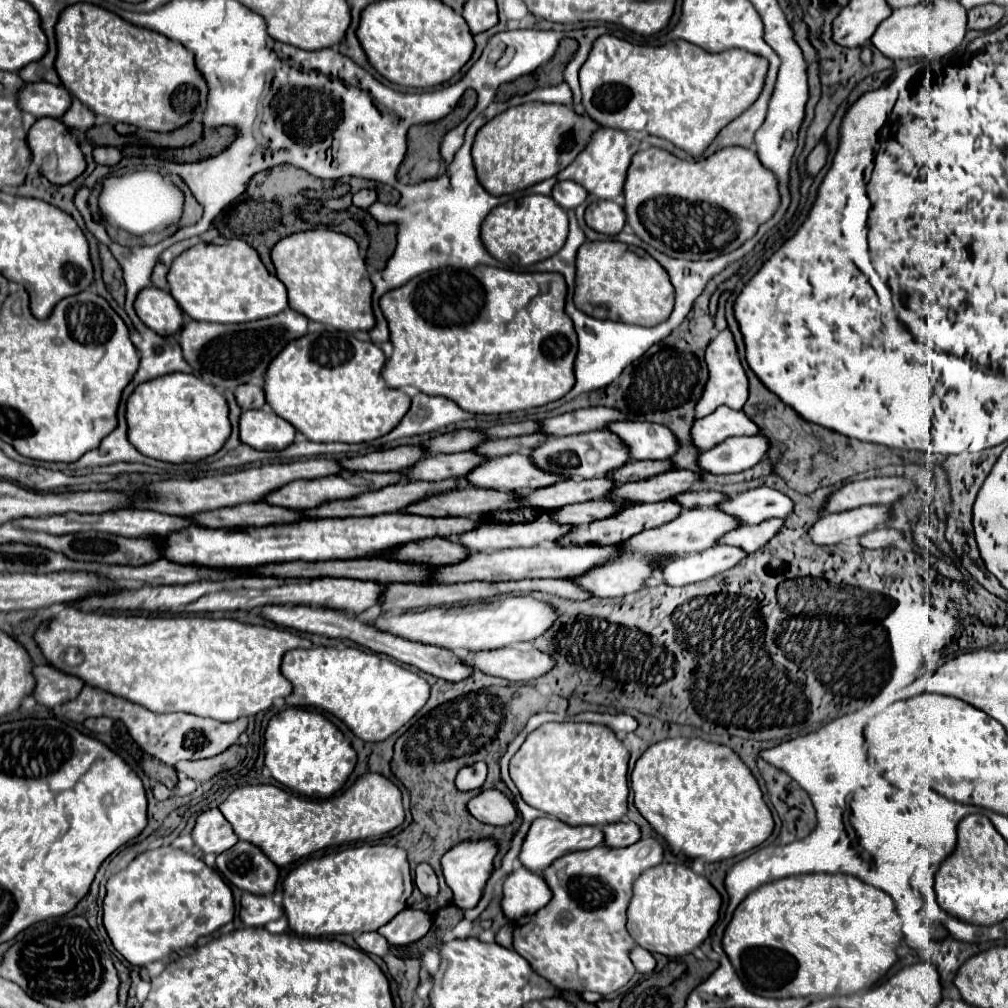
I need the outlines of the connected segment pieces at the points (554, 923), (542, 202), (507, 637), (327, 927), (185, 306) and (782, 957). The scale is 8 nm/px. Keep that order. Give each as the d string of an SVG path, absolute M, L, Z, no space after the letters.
M646 837L630 847L608 847L600 845L588 851L574 851L568 853L552 863L542 875L550 885L554 897L552 901L532 915L530 923L520 929L514 937L514 949L534 967L538 975L548 979L560 991L596 991L608 995L622 985L626 985L632 975L636 973L630 951L636 947L636 941L626 931L626 909L632 899L632 883L642 875L642 871L656 867L664 859L664 847L658 839Z
M526 195L524 199L514 199L504 205L498 205L482 223L482 241L488 253L498 261L504 261L506 265L532 265L544 261L560 251L566 237L568 215L548 195Z
M498 597L490 603L468 603L468 605L452 605L452 607L432 607L424 611L406 611L400 615L380 613L372 625L380 631L428 643L444 649L468 649L468 651L482 651L482 649L500 649L506 645L524 643L542 635L552 621L556 619L556 611L552 605L536 601L532 597Z
M360 845L300 863L288 873L282 889L290 929L298 935L322 937L378 931L406 909L414 885L406 849Z
M230 239L224 245L198 243L184 251L170 267L168 285L180 309L196 321L246 323L260 317L272 317L288 307L282 281L268 273L258 251L242 239Z
M816 873L778 879L752 891L734 911L722 943L738 977L752 993L784 999L808 995L830 997L836 991L838 995L854 995L872 987L898 961L896 949L902 939L902 921L888 893L854 875Z

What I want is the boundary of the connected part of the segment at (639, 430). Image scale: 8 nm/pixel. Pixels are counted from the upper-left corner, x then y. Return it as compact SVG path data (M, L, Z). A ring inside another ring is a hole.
M644 421L610 423L608 431L616 433L628 445L634 459L670 459L680 443L678 437L664 425Z

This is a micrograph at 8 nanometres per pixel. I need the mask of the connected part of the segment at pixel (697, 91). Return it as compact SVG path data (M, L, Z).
M602 35L596 39L588 61L580 69L582 105L586 113L602 127L622 131L646 131L650 135L672 141L676 147L684 149L692 157L700 157L720 133L720 129L742 115L758 99L764 87L766 73L768 61L764 57L740 49L710 53L682 39L670 41L662 47L648 47L632 45L614 35Z

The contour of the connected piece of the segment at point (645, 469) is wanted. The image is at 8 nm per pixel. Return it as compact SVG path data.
M630 461L624 467L610 473L608 477L612 477L618 483L630 483L630 481L642 481L672 469L674 469L672 461Z

